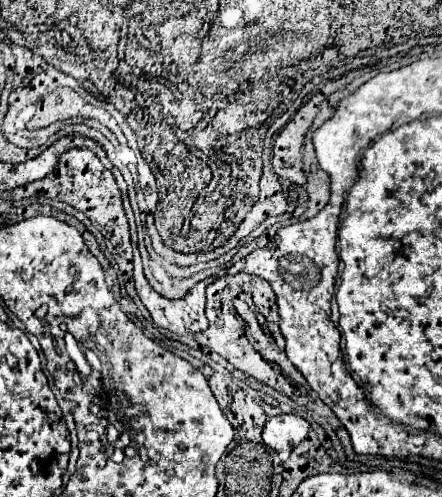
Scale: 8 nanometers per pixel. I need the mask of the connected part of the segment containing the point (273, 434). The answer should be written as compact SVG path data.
M276 415L262 431L262 439L274 451L292 451L304 441L310 431L310 423L298 415Z

